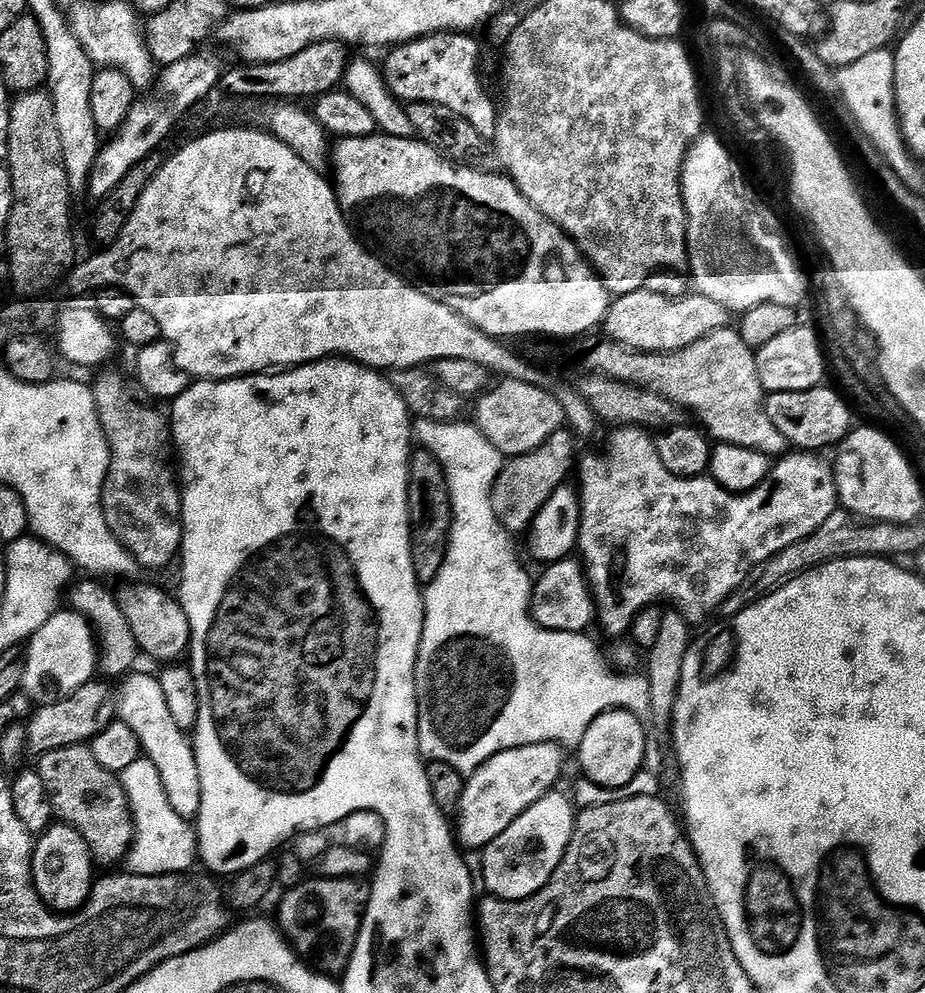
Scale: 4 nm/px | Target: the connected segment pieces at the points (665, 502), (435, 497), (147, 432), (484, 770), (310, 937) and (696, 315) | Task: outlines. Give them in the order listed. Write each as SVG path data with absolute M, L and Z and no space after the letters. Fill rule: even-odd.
M620 426L617 431L609 438L608 444L612 449L608 452L608 468L600 464L596 456L588 456L584 461L581 459L580 464L580 484L578 491L580 493L580 539L578 541L578 556L583 563L587 573L588 585L591 588L592 595L595 597L596 614L598 624L604 627L604 632L608 636L625 636L627 637L632 630L632 624L636 621L636 616L643 608L651 608L659 605L659 600L669 600L669 605L675 606L693 621L700 620L703 616L708 616L711 612L715 613L720 605L746 582L746 578L752 575L753 571L765 564L774 554L786 550L794 542L814 534L818 526L832 514L838 511L838 497L836 494L836 474L831 463L828 464L823 460L823 455L813 454L811 451L793 451L783 458L777 459L770 468L770 478L762 481L756 488L751 488L749 492L734 493L729 492L727 488L716 483L711 478L689 478L687 476L675 476L662 466L662 458L658 458L656 442L651 431L645 430L639 426Z
M427 450L417 451L410 460L410 471L408 473L408 511L412 521L412 538L416 547L414 552L414 570L416 571L417 580L420 581L421 585L426 586L430 582L434 582L438 570L442 570L445 549L441 545L447 541L452 530L451 492L448 489L448 478L439 461Z
M101 371L97 378L96 384L91 385L92 393L96 399L94 410L98 414L100 419L100 425L104 431L105 438L108 439L108 450L110 453L110 463L108 466L108 483L106 485L106 495L103 497L104 510L108 517L108 525L112 527L113 532L116 533L120 543L132 553L135 563L137 565L145 564L148 568L164 568L172 559L179 557L182 552L182 545L184 542L184 521L180 519L182 514L182 502L184 501L182 495L182 484L178 479L178 464L174 459L174 441L172 439L172 433L170 431L170 424L167 419L164 420L155 412L154 409L150 408L147 403L137 400L133 389L128 389L128 384L124 381L124 376L120 372L104 372Z
M544 741L501 751L479 766L465 781L463 794L456 811L454 834L457 843L468 850L466 836L482 836L480 850L492 844L515 818L553 791L563 770L566 758L557 741Z
M360 878L319 879L308 880L285 894L280 904L278 927L301 957L317 960L325 973L343 974L347 972L356 949L370 893Z
M647 287L625 296L617 296L608 307L602 325L607 339L613 344L623 344L633 352L667 354L680 352L686 346L706 338L720 328L729 327L729 309L724 308L714 298L699 294L689 294L678 298L662 298L662 294L650 294Z

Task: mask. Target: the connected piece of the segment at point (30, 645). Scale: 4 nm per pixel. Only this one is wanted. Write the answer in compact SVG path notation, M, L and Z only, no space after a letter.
M73 609L64 610L56 611L27 643L22 687L25 693L40 692L53 680L60 694L71 694L94 680L93 673L97 672L100 664L100 652L91 621Z

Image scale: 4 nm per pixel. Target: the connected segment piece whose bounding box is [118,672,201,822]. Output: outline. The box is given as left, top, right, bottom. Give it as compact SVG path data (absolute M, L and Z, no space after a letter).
M133 673L127 677L123 690L122 698L118 700L119 719L129 726L136 734L145 757L155 764L161 775L165 792L172 804L172 808L186 821L193 821L200 813L201 806L201 774L198 772L196 751L191 739L186 738L185 729L178 726L174 719L174 714L170 711L170 706L166 703L166 696L162 690L159 677L155 675Z

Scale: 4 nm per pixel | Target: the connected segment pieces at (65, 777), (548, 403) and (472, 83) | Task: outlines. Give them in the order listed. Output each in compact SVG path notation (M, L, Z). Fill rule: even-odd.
M83 744L50 750L41 755L38 762L40 777L46 782L46 790L52 799L53 813L83 834L95 863L103 866L127 861L136 839L136 824L121 777L102 766L91 747Z
M501 379L501 384L489 387L475 401L476 419L474 424L480 432L495 446L504 458L515 458L517 456L529 456L534 450L538 450L545 444L554 433L565 427L564 409L549 391L541 385L530 385L512 379Z
M449 30L399 43L386 56L389 60L396 60L396 64L390 64L385 59L382 71L385 82L389 84L392 68L396 68L396 76L404 80L404 92L412 88L412 99L408 104L432 103L440 108L449 108L466 118L478 133L492 138L496 134L498 104L484 89L484 80L480 77L480 48L472 36L475 35Z

